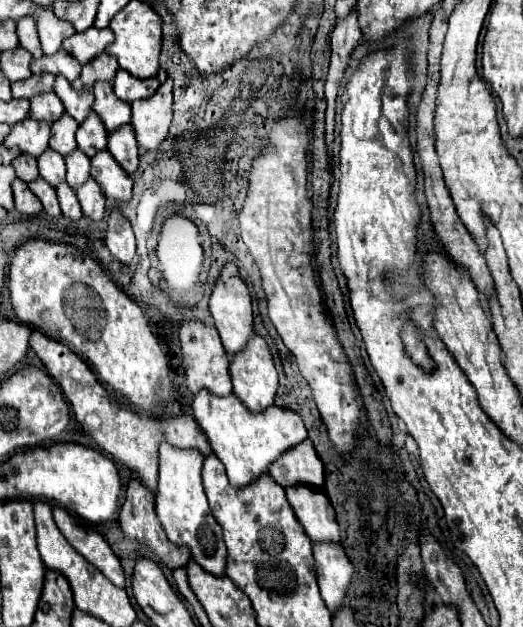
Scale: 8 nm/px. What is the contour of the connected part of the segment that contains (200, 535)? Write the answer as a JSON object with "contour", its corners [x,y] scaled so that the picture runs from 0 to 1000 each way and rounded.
{"contour":[[[312,705],[304,711],[304,772],[296,785],[296,817],[331,868],[358,868],[377,900],[384,900],[396,912],[423,919],[430,915],[434,877],[423,842],[400,817],[396,791],[384,772],[384,743],[388,724],[377,718],[350,718]]]}

